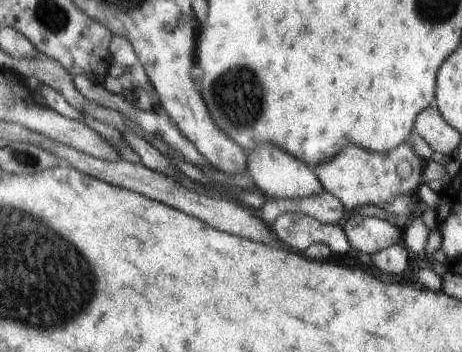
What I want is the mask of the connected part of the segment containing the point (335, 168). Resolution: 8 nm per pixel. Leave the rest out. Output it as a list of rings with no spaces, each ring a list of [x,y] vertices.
[[[406,141],[384,153],[371,152],[360,146],[347,146],[331,160],[312,168],[323,189],[338,198],[346,211],[351,213],[351,209],[362,205],[376,205],[384,209],[398,196],[416,193],[423,182],[423,167],[424,160],[414,155],[412,146]]]

